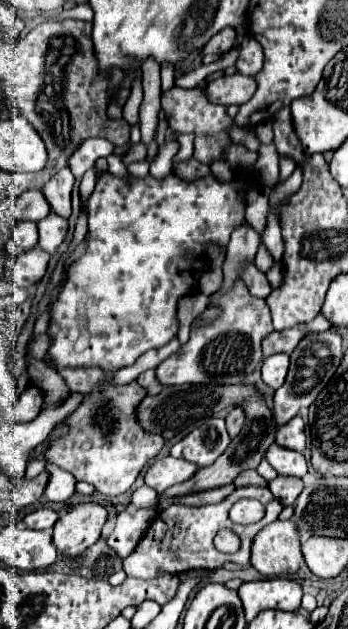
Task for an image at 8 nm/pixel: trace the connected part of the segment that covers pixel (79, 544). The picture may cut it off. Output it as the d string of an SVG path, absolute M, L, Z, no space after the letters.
M76 504L54 524L54 546L64 556L80 556L102 534L106 508L100 504Z

